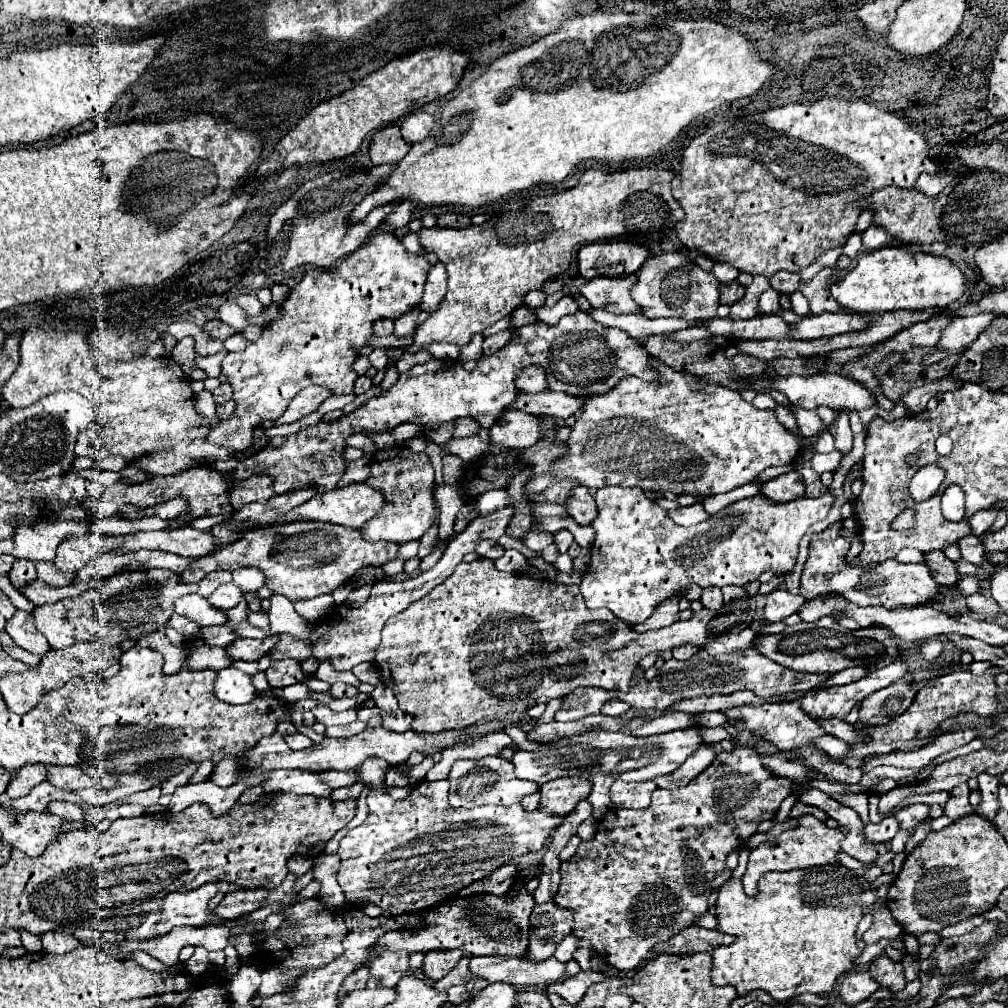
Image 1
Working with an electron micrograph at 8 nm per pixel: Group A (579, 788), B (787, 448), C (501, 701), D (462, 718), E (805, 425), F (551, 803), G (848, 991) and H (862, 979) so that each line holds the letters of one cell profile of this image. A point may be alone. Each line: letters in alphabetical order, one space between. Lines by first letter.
A F
B
C D
E
G H

